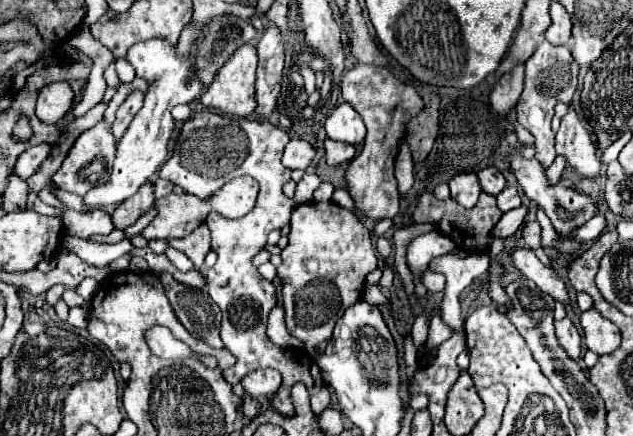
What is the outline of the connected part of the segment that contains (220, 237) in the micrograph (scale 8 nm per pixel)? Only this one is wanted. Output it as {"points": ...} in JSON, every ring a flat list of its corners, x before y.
{"points":[[201,109,193,115,193,119,185,121,185,125,181,127,181,135,175,145,173,157,163,163,159,175,175,185,181,185,185,191,201,199,207,199,207,195,217,191,225,183,227,177,249,175,259,183,259,197,251,213,247,213,241,219,225,219,221,215,209,215,205,221,211,231,211,249,219,255,217,263,209,271,205,271,207,291,209,291,209,297,219,305,223,313,221,339,233,355,235,355,235,327,249,327,247,349,243,351,241,359,237,359,237,363,231,367,231,371,223,375,223,379,235,385,243,379,243,375,259,369,259,359,263,367,263,357,267,357,267,365,277,369,283,375,283,385,273,399,273,407,281,413,281,409,285,409,283,399,287,397,287,385,301,381,309,389,311,409,315,413,321,413,325,407,329,407,331,393,329,393,327,383,321,377,317,363,315,361,311,361,309,365,293,363,289,367,285,349,275,347,275,345,263,345,259,351,259,337,267,337,265,335,267,315,277,305,277,295,275,295,273,283,263,279,257,267,253,267,251,257,263,249,271,229,285,227,289,223,291,211,295,209,293,199,287,199,283,195,283,185,291,179,291,171,287,171,281,165,281,155,287,143,289,143,289,135,281,127,271,125,269,121,223,117,217,113,211,113,209,109]]}

